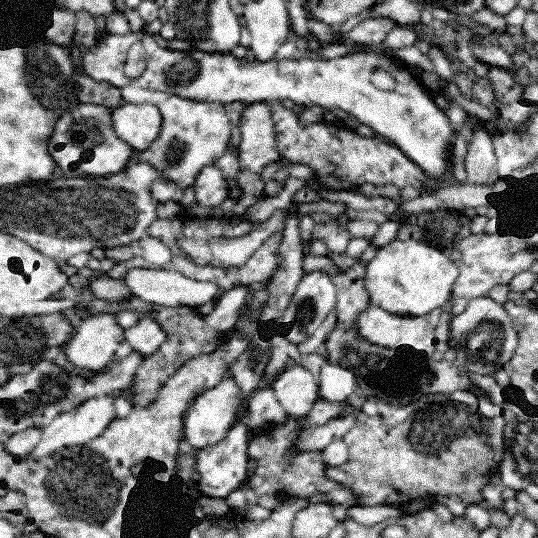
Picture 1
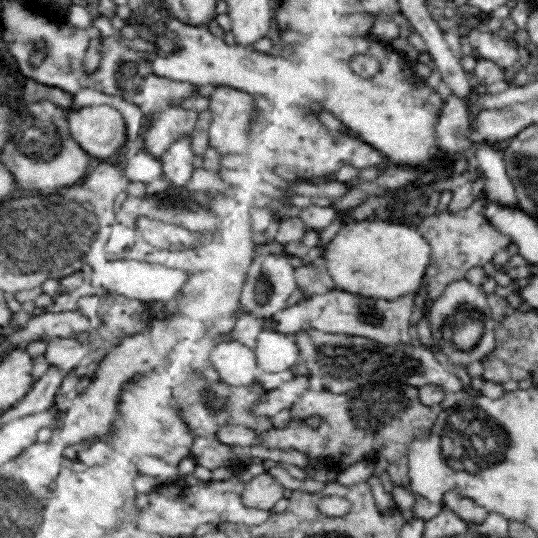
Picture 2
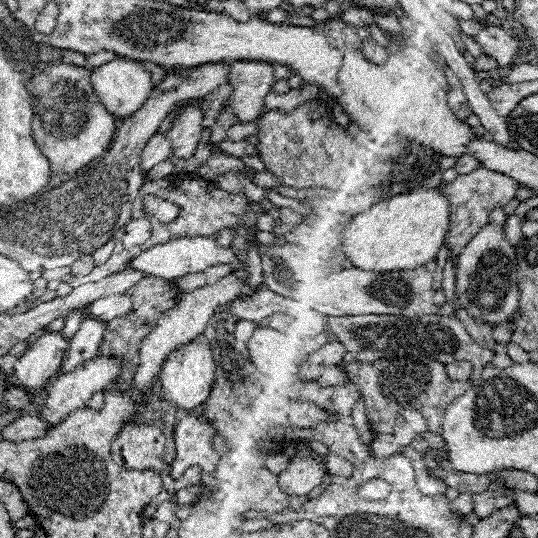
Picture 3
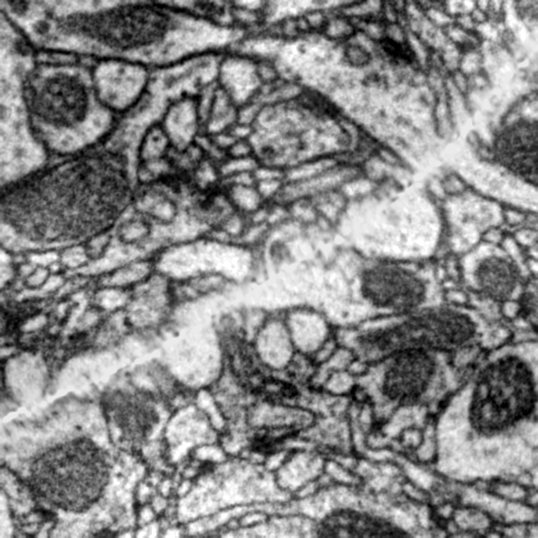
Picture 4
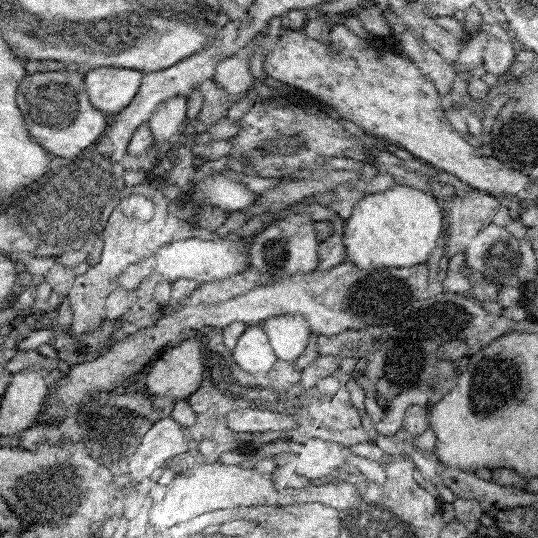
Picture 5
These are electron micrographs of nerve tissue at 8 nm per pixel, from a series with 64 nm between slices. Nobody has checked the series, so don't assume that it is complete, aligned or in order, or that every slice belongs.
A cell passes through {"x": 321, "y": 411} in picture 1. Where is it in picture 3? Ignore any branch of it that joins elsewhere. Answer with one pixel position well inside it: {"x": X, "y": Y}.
{"x": 309, "y": 346}

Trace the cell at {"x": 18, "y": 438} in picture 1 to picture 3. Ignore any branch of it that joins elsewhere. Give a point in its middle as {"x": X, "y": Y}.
{"x": 29, "y": 428}

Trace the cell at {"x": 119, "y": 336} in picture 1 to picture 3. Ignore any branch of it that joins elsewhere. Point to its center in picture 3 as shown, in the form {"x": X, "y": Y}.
{"x": 41, "y": 362}

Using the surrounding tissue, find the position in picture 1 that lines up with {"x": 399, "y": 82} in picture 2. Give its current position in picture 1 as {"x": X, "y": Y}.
{"x": 419, "y": 97}

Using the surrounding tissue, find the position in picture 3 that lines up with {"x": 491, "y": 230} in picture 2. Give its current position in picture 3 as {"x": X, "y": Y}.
{"x": 507, "y": 177}

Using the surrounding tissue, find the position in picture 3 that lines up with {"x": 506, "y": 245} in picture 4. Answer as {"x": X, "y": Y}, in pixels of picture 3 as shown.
{"x": 510, "y": 227}

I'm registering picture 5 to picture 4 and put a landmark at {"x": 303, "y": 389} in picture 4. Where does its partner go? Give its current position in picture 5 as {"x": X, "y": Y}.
{"x": 290, "y": 395}

